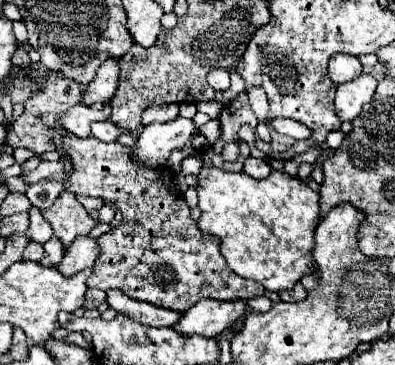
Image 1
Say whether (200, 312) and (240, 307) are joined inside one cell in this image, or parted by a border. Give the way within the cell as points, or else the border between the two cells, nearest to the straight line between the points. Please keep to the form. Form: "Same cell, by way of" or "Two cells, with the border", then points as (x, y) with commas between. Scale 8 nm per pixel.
Same cell, by way of (225, 319)

